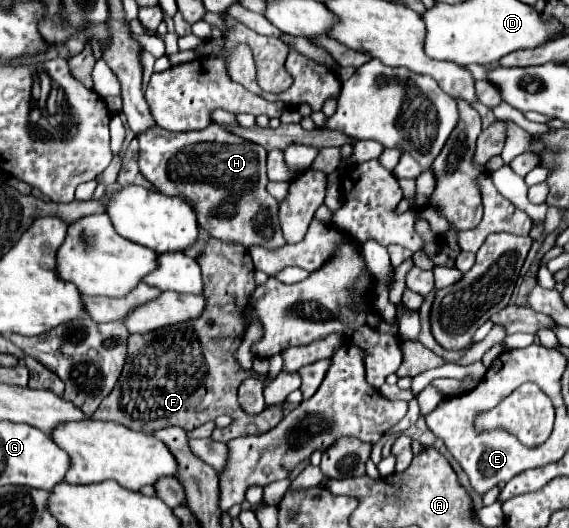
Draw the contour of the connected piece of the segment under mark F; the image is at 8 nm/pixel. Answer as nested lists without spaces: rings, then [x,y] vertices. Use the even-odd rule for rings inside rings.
[[[211,239],[197,257],[197,263],[205,283],[203,297],[205,303],[209,303],[209,307],[205,307],[205,315],[199,315],[189,323],[179,323],[177,327],[161,327],[157,331],[129,335],[121,379],[117,379],[117,387],[113,387],[113,391],[101,401],[93,419],[121,423],[133,431],[151,435],[153,431],[171,425],[191,431],[227,413],[235,417],[233,425],[215,429],[211,435],[211,439],[221,443],[241,435],[261,435],[283,419],[281,405],[269,407],[259,415],[247,415],[237,403],[239,383],[247,379],[247,375],[261,379],[261,375],[255,371],[243,371],[233,359],[233,353],[241,345],[241,337],[247,327],[243,307],[247,295],[253,293],[253,287],[257,287],[253,279],[255,267],[249,251],[241,245],[225,245]]]

